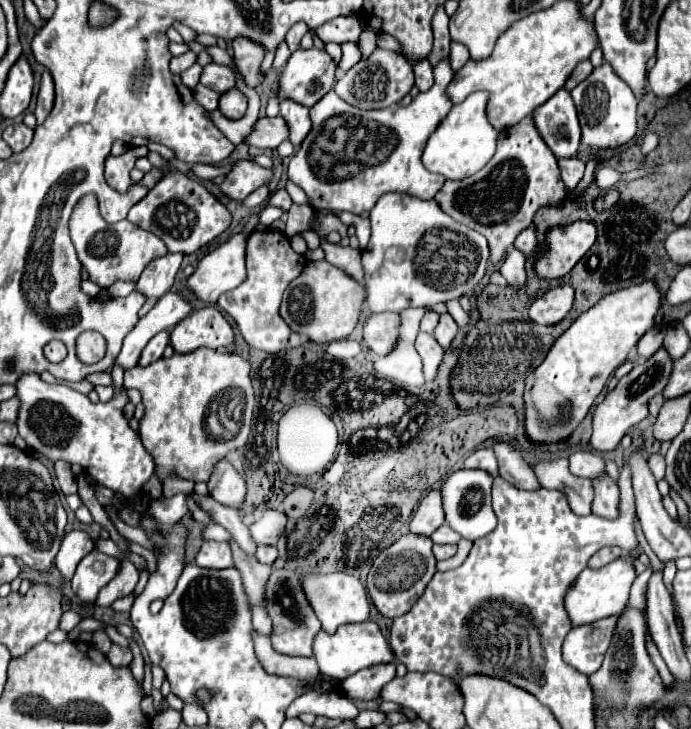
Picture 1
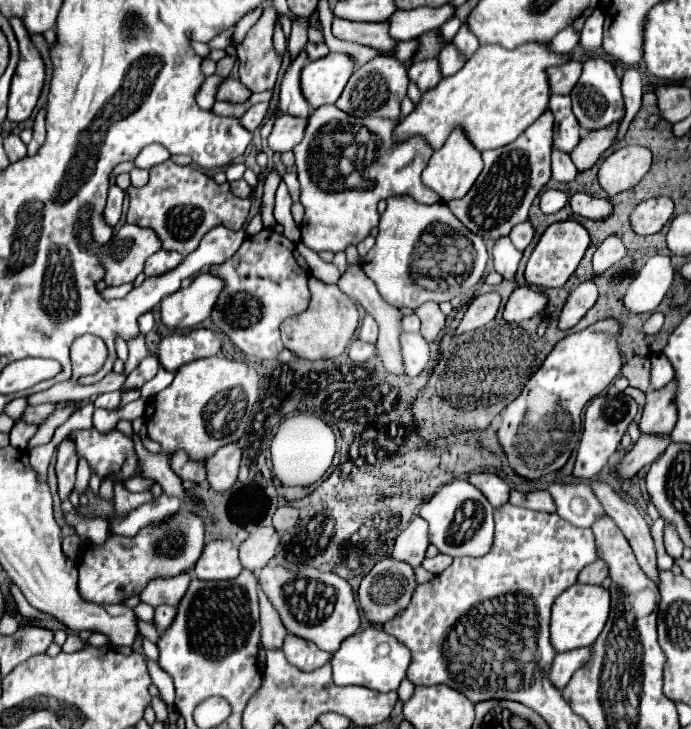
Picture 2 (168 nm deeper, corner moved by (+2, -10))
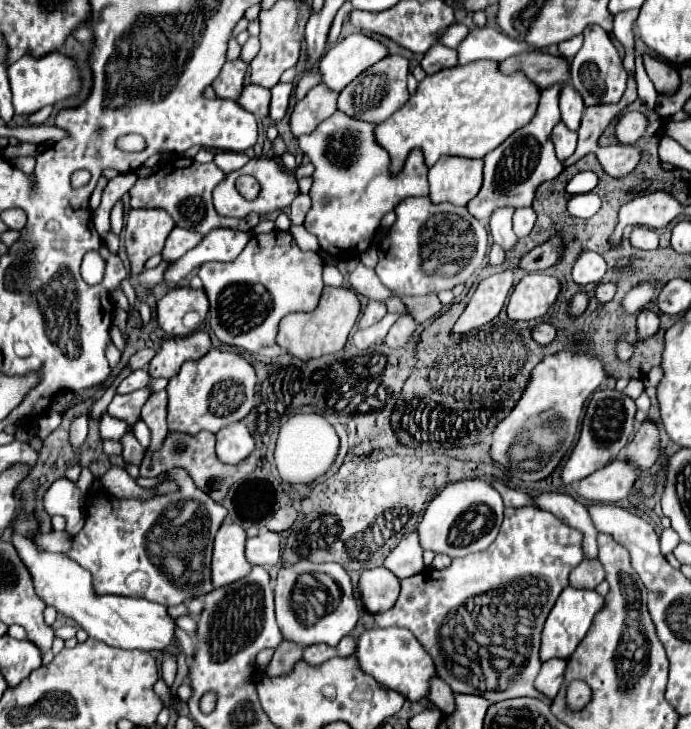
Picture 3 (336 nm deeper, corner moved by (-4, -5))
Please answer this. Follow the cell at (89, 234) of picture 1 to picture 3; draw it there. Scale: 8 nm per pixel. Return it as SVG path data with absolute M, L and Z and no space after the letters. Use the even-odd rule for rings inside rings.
M133 209L125 221L125 249L131 263L131 275L139 275L145 261L161 253L163 243L175 223L165 211Z

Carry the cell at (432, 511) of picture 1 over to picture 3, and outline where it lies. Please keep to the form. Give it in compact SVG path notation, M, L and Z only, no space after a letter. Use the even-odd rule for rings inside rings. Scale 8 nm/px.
M411 531L399 541L399 545L387 555L385 567L399 575L399 579L417 575L425 569L423 565L423 547L419 543L419 533Z

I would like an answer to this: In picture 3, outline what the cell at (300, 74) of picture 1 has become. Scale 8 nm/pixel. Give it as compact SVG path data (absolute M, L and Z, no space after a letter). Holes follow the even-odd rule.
M353 33L343 41L335 43L319 63L321 83L331 91L345 89L361 71L375 65L379 59L387 55L387 47L379 41L363 35Z

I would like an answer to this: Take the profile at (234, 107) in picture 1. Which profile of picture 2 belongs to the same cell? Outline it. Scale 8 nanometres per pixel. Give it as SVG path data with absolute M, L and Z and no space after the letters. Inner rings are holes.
M269 102L253 104L253 106L241 116L241 124L243 124L249 132L255 132L255 130L263 124L263 120L265 120L265 116L267 116L267 108L269 108Z

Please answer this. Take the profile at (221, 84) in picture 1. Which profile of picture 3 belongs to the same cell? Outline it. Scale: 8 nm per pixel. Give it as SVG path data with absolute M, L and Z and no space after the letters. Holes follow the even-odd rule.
M245 85L237 103L247 109L249 113L253 113L257 119L265 119L267 117L267 107L269 107L269 89L259 87L259 85Z

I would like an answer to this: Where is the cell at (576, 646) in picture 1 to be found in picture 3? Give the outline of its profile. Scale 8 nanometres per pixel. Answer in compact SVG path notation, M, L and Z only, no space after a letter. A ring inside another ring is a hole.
M549 659L543 663L539 677L535 679L535 687L539 687L539 691L543 691L547 697L555 697L561 683L563 683L563 675L567 669L567 659Z

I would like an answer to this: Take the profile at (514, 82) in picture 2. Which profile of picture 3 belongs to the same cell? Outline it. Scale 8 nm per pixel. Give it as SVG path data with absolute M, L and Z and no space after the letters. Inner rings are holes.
M477 59L467 65L455 65L447 71L427 75L405 107L377 125L375 137L389 151L393 171L403 167L403 161L415 147L423 149L427 167L443 155L485 157L517 129L531 123L537 113L539 95L541 89L531 83L523 71L505 75L499 61Z

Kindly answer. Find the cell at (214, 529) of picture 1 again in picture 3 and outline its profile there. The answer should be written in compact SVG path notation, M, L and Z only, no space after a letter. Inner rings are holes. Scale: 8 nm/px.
M261 531L259 535L247 539L247 561L251 565L271 567L279 563L281 557L281 537L275 531Z

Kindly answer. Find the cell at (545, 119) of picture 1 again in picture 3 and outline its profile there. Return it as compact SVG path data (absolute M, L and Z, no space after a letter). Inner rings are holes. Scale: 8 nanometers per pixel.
M565 85L565 87L561 89L559 107L561 107L561 119L563 119L563 123L565 123L571 131L577 131L579 125L581 125L581 117L583 117L585 105L583 105L583 101L579 99L579 93L577 93L571 85Z

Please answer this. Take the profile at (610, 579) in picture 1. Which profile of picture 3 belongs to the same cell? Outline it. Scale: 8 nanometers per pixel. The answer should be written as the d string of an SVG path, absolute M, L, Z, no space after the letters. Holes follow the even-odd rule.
M567 587L559 595L555 607L551 609L545 629L543 629L543 647L541 647L541 659L553 659L553 657L571 657L571 653L579 647L579 643L585 639L589 629L593 627L593 619L599 611L605 607L605 597L599 595L595 589L575 589Z

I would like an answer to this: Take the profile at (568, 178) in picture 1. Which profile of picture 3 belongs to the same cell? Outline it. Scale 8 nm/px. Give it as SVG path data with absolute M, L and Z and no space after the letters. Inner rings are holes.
M559 123L551 135L555 151L557 151L557 159L563 163L565 159L569 159L577 147L577 133L569 131L563 123Z

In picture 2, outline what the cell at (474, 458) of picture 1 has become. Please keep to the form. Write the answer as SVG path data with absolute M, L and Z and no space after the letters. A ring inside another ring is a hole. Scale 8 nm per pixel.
M477 472L477 474L469 474L467 480L487 496L493 508L501 508L501 504L507 504L511 488L497 474Z

